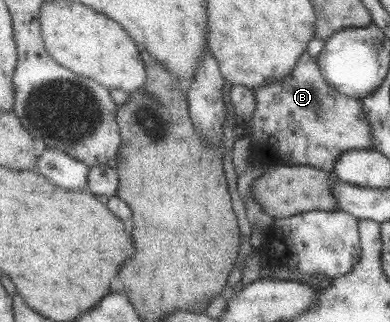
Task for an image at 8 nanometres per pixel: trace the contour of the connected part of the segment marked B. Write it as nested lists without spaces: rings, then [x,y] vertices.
[[[307,50],[297,58],[291,73],[286,74],[282,80],[273,81],[265,86],[252,89],[255,96],[255,108],[249,126],[252,139],[251,157],[261,164],[268,166],[312,166],[325,172],[331,172],[335,159],[342,153],[351,149],[372,149],[370,132],[362,112],[360,99],[351,98],[337,92],[321,74],[316,59]]]

